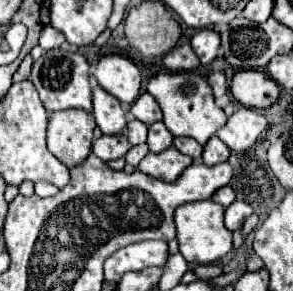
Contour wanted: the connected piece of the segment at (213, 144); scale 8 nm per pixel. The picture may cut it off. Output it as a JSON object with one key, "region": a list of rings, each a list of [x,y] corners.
{"region":[[[212,136],[204,146],[202,160],[204,160],[204,164],[212,166],[212,164],[218,164],[218,162],[226,162],[228,156],[230,156],[230,150],[226,148],[226,144],[222,144],[222,140],[218,136]]]}

